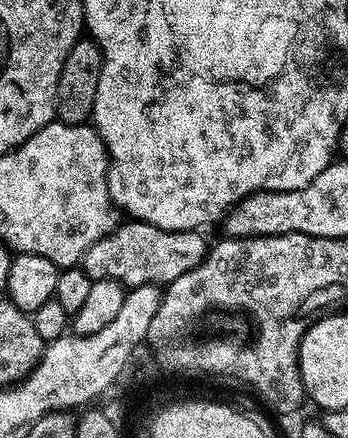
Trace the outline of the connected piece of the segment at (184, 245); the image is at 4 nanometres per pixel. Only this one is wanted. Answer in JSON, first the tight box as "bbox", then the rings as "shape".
{"bbox":[79,221,211,289],"shape":[[[125,221],[109,235],[95,241],[95,245],[87,249],[79,266],[89,279],[110,279],[126,289],[148,283],[168,285],[204,261],[211,243],[201,235],[204,234],[200,230],[168,231],[150,223]]]}

